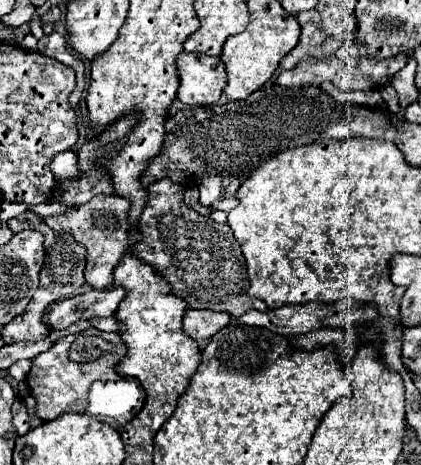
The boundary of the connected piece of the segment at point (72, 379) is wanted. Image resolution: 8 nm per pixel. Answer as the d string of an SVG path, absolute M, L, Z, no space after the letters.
M89 328L83 332L83 336L99 336L105 342L109 342L113 346L113 350L105 352L101 358L97 358L93 362L77 364L77 362L71 362L67 358L69 346L75 342L75 336L65 336L59 342L55 342L47 352L33 358L33 368L27 376L27 386L29 386L31 396L37 400L35 414L41 420L53 420L65 412L87 412L87 408L89 408L89 386L93 386L93 382L117 382L119 374L115 372L115 366L117 366L119 358L125 356L125 344L121 342L119 334L117 332L99 332L95 328Z

